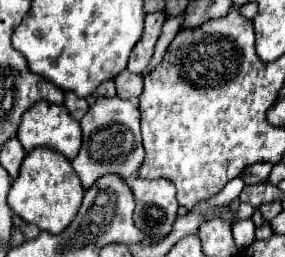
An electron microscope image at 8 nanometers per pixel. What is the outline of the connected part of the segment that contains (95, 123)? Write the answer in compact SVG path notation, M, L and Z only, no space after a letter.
M97 97L81 119L81 129L83 147L73 159L73 169L81 177L85 189L107 173L117 173L123 179L137 173L143 161L143 145L139 131L139 109L133 101L123 101L119 97Z

